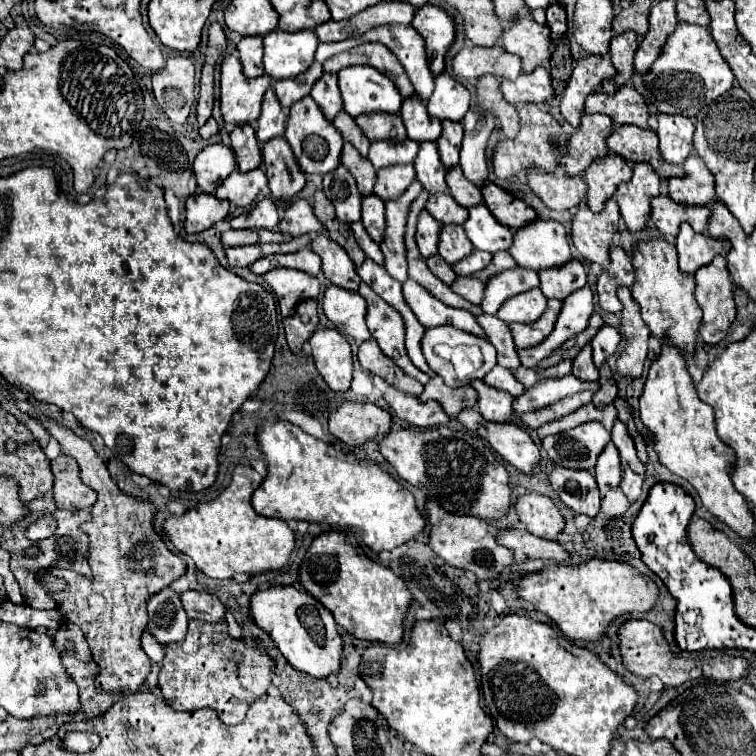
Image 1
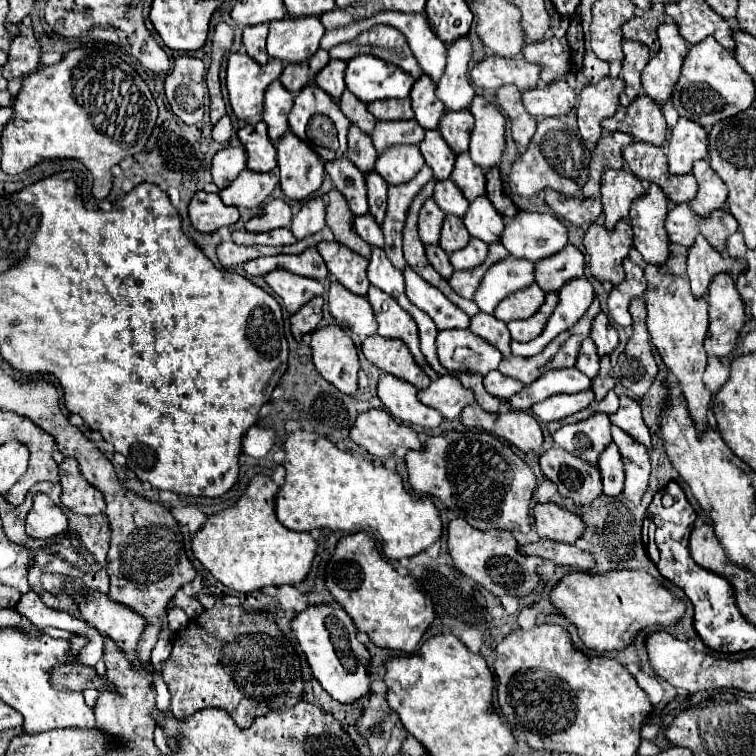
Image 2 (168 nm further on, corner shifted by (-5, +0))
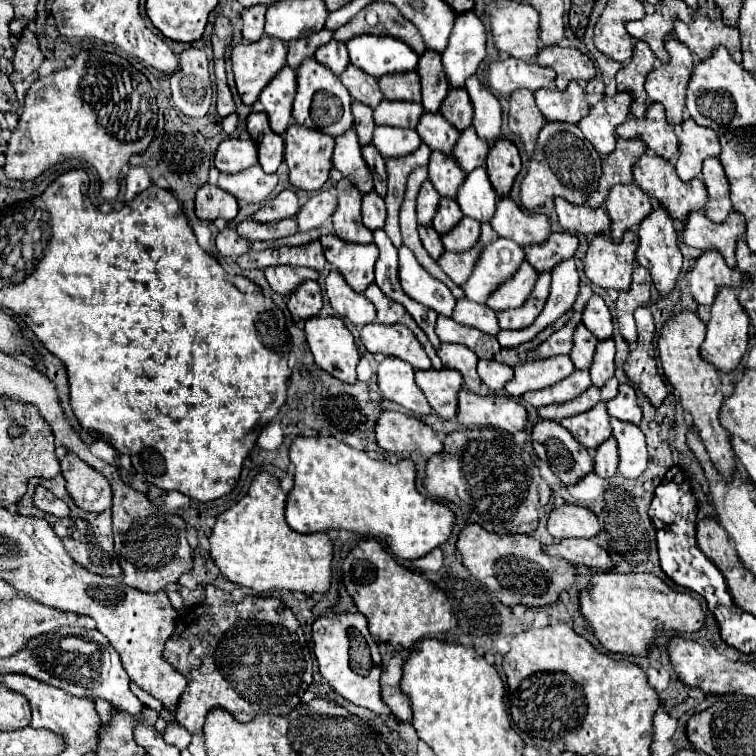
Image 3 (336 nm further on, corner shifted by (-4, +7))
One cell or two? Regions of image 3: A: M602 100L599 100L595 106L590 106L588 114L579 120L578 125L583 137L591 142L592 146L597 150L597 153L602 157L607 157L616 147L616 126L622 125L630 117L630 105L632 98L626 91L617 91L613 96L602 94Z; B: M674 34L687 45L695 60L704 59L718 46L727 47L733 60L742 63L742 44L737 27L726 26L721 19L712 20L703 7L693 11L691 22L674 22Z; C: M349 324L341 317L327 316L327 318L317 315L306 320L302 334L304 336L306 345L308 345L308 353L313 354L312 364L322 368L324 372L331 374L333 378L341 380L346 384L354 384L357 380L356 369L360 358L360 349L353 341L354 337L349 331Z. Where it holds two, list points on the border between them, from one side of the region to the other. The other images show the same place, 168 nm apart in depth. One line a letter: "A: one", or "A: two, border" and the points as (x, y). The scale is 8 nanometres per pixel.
A: one
B: one
C: one

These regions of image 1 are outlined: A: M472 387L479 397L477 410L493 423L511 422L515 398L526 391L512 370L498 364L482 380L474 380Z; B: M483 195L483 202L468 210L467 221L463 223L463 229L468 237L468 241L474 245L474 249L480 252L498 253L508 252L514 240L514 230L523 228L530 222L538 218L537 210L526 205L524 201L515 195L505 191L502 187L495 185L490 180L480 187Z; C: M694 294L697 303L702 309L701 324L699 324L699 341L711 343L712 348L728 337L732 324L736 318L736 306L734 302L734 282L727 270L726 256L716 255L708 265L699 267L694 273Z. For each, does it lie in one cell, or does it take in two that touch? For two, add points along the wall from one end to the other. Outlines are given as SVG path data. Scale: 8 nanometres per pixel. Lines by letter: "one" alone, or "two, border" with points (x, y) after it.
A: two, border (481, 380), (494, 388), (508, 392), (514, 398)
B: two, border (481, 202), (499, 221), (513, 230)
C: one

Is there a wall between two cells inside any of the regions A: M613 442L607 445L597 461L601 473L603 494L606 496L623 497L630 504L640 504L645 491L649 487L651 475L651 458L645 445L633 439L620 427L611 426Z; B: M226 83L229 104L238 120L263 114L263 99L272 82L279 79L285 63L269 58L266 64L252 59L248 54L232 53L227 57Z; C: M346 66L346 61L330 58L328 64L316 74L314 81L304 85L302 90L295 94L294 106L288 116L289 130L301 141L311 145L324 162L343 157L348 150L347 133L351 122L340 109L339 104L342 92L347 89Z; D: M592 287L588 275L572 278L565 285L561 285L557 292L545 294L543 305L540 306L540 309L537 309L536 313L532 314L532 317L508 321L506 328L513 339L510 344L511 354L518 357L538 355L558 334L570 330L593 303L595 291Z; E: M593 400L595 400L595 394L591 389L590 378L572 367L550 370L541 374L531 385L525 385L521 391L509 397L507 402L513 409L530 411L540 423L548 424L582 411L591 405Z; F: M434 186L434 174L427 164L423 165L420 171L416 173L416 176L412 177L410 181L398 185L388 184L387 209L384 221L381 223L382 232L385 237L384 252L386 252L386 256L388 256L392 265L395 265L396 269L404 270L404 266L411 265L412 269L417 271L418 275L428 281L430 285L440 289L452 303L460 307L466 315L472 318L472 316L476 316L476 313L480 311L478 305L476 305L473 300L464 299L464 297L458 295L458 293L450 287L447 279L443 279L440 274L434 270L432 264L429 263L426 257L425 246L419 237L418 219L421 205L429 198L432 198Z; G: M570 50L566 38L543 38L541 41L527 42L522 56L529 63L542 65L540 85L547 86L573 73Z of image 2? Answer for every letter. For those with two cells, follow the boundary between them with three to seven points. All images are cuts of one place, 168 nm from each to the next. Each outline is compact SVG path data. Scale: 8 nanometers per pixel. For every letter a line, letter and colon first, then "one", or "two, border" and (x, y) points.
A: two, border (613, 441), (623, 464), (624, 481), (622, 496)
B: one
C: two, border (313, 82), (326, 92), (338, 100)
D: two, border (557, 292), (558, 299), (556, 304), (539, 334), (532, 340), (525, 342), (513, 341)
E: two, border (590, 389), (586, 388), (579, 392), (559, 393), (548, 396), (536, 402), (530, 410)
F: two, border (433, 178), (413, 197), (407, 209), (402, 229), (402, 253), (407, 264)
G: one

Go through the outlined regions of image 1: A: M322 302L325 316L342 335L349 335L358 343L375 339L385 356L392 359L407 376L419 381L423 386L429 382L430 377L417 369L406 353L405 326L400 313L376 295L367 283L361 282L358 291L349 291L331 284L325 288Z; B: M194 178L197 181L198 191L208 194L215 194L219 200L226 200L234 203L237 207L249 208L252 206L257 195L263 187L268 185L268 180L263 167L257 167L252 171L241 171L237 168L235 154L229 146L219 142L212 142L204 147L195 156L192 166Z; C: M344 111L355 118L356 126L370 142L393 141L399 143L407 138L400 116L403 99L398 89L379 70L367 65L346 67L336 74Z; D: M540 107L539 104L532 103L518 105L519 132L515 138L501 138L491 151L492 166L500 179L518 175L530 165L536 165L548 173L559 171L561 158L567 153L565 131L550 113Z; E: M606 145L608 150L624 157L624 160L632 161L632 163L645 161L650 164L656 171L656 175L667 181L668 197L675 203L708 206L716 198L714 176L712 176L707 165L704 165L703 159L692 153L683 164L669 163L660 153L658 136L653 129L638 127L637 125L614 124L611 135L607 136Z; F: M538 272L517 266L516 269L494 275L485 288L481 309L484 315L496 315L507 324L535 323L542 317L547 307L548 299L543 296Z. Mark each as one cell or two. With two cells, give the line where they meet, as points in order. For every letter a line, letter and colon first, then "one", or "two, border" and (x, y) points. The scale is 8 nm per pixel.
A: two, border (358, 291), (358, 294), (366, 304), (365, 323), (372, 338)
B: two, border (237, 169), (235, 168), (216, 187), (215, 193)
C: two, border (399, 114), (389, 115), (386, 112), (371, 112), (355, 118)
D: one
E: two, border (682, 164), (683, 175), (671, 176), (666, 180)
F: two, border (538, 287), (524, 290), (511, 296), (498, 309), (496, 314)

